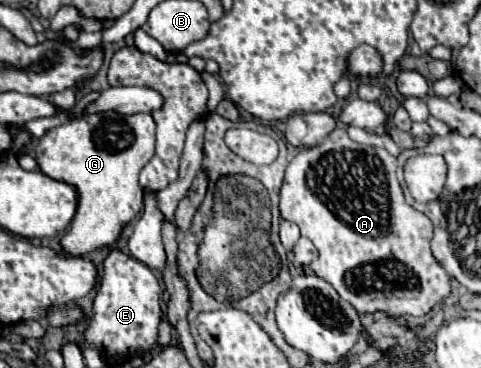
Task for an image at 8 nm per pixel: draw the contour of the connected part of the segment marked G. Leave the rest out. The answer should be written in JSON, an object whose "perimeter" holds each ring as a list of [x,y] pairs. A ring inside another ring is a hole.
{"perimeter":[[[105,111],[101,113],[101,119],[99,117],[91,119],[89,115],[83,115],[79,119],[73,119],[69,123],[49,129],[37,141],[35,159],[37,159],[39,171],[49,175],[51,179],[59,179],[75,185],[79,193],[77,213],[61,239],[61,245],[69,255],[73,257],[85,255],[103,245],[115,243],[123,225],[129,223],[143,209],[143,189],[139,185],[139,171],[151,161],[153,149],[155,149],[155,121],[151,113],[135,113],[125,117],[121,113]]]}

